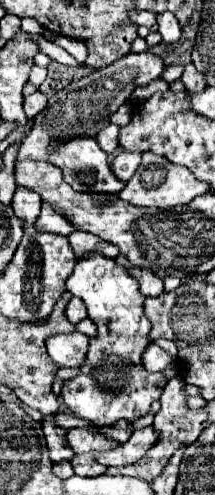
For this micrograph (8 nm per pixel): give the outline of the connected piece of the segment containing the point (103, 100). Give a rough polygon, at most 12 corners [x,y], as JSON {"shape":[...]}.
{"shape":[[153,52],[115,64],[49,96],[17,160],[95,136],[137,86],[159,78]]}

